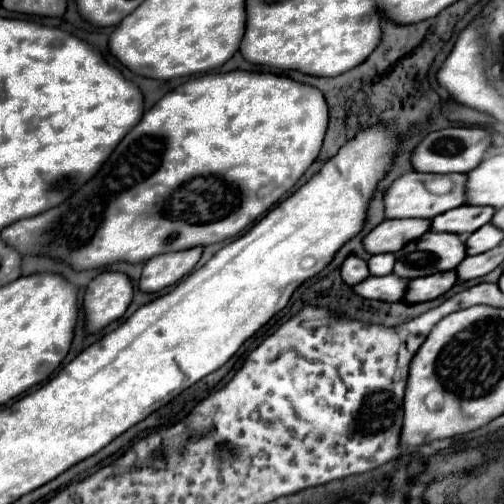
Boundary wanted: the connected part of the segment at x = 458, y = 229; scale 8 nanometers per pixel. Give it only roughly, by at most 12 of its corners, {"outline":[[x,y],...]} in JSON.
{"outline":[[461,205],[437,215],[431,231],[467,235],[495,215],[493,207]]}

